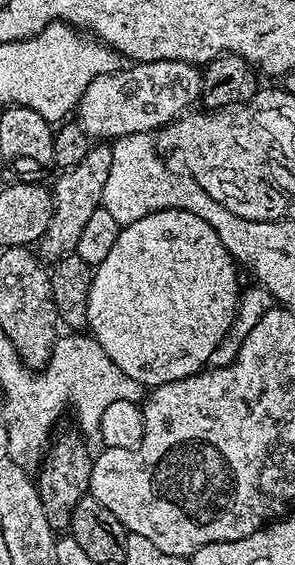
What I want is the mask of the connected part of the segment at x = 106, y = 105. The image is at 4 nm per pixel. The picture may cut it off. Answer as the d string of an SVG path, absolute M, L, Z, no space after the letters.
M155 61L154 63L133 63L130 71L118 69L95 77L81 95L75 108L75 121L93 141L112 141L124 135L139 132L153 133L167 123L186 114L189 103L197 103L203 89L203 71L200 66L183 61Z

